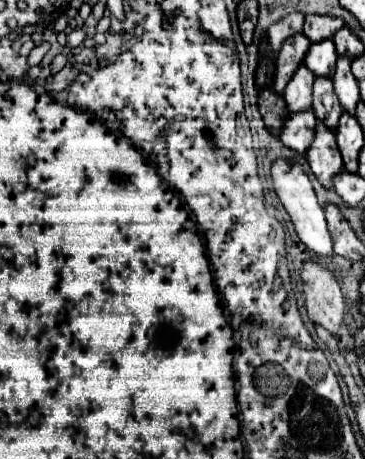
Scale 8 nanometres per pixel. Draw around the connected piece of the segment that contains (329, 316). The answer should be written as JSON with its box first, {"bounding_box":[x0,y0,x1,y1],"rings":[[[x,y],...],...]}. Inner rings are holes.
{"bounding_box":[301,261,345,335],"rings":[[[305,261],[301,279],[309,319],[335,335],[345,313],[345,303],[335,273],[323,263]]]}

